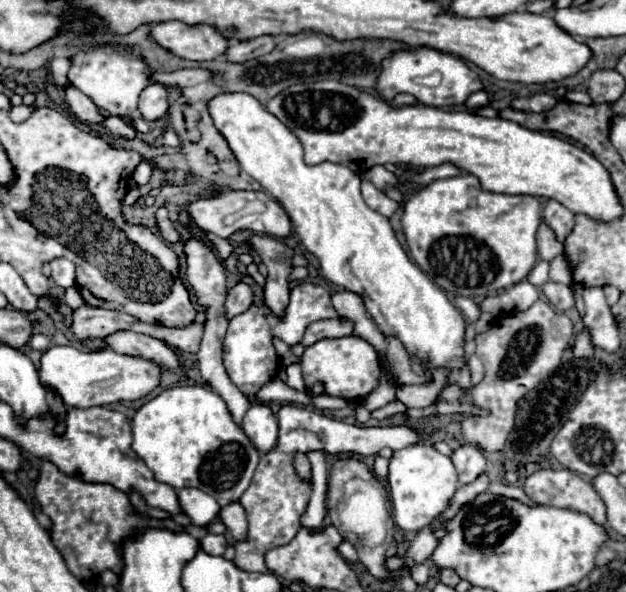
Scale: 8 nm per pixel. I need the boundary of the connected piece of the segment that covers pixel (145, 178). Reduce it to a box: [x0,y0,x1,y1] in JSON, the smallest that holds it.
[133,160,153,186]

